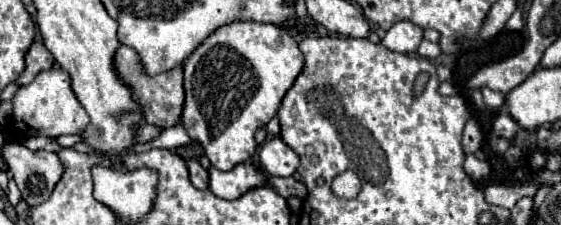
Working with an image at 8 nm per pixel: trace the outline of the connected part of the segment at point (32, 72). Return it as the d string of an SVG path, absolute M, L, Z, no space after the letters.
M35 42L31 48L29 48L29 52L27 52L27 56L25 56L25 70L23 70L23 74L19 76L19 80L17 80L17 84L29 84L39 72L43 72L43 70L49 70L49 68L53 68L55 66L55 60L53 60L53 54L43 46L43 42Z

